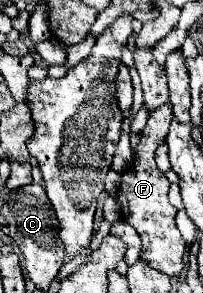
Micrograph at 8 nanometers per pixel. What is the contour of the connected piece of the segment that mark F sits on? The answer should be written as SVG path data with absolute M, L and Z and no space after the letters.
M158 109L158 111L150 113L148 123L146 123L144 131L140 133L140 143L136 147L138 159L122 175L122 181L120 181L120 187L118 187L118 197L122 197L120 203L122 203L124 215L126 215L124 219L138 231L138 235L142 239L142 255L156 269L164 271L170 277L176 277L184 269L182 253L186 251L186 243L182 243L182 235L180 235L178 227L174 223L176 209L168 201L168 187L170 187L168 179L156 167L156 161L154 161L156 147L160 143L164 143L164 137L168 135L170 117L172 117L172 109Z

